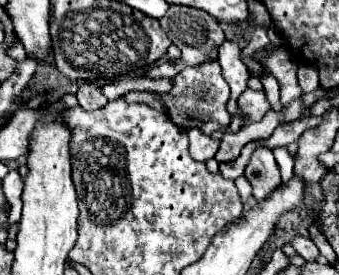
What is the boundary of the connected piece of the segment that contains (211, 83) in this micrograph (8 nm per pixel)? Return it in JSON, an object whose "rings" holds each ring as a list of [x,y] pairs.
{"rings":[[[206,61],[194,67],[184,67],[174,79],[172,89],[166,93],[154,93],[168,113],[170,121],[182,129],[200,129],[204,135],[212,135],[214,131],[224,131],[230,127],[230,113],[226,109],[226,103],[230,99],[230,87],[222,79],[220,63],[218,61]]]}

